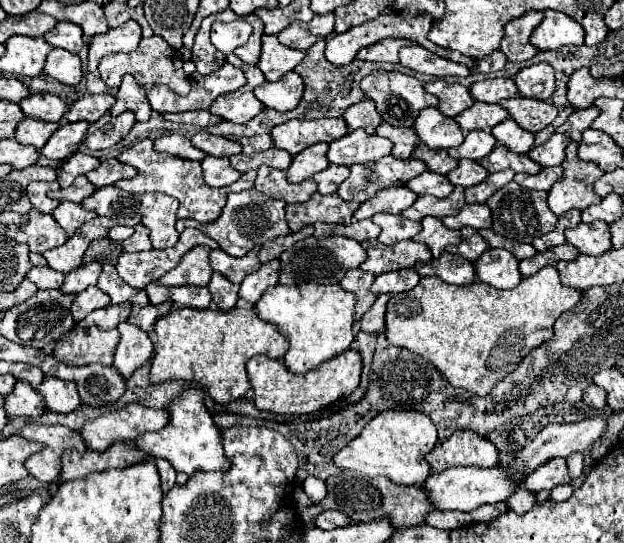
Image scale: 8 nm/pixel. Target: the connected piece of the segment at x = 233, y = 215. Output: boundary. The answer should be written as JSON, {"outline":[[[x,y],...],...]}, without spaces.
{"outline":[[[258,189],[230,193],[228,201],[226,201],[226,207],[222,209],[222,215],[214,223],[202,225],[202,223],[192,221],[192,219],[178,219],[176,229],[178,231],[182,231],[186,227],[200,229],[208,237],[212,237],[220,245],[220,249],[226,251],[228,255],[232,255],[232,257],[244,257],[256,245],[260,247],[266,241],[272,241],[276,237],[282,237],[282,235],[290,233],[290,229],[288,229],[288,225],[284,221],[284,207],[286,207],[284,201],[272,199],[272,197],[264,195],[264,193],[260,193]]]}

